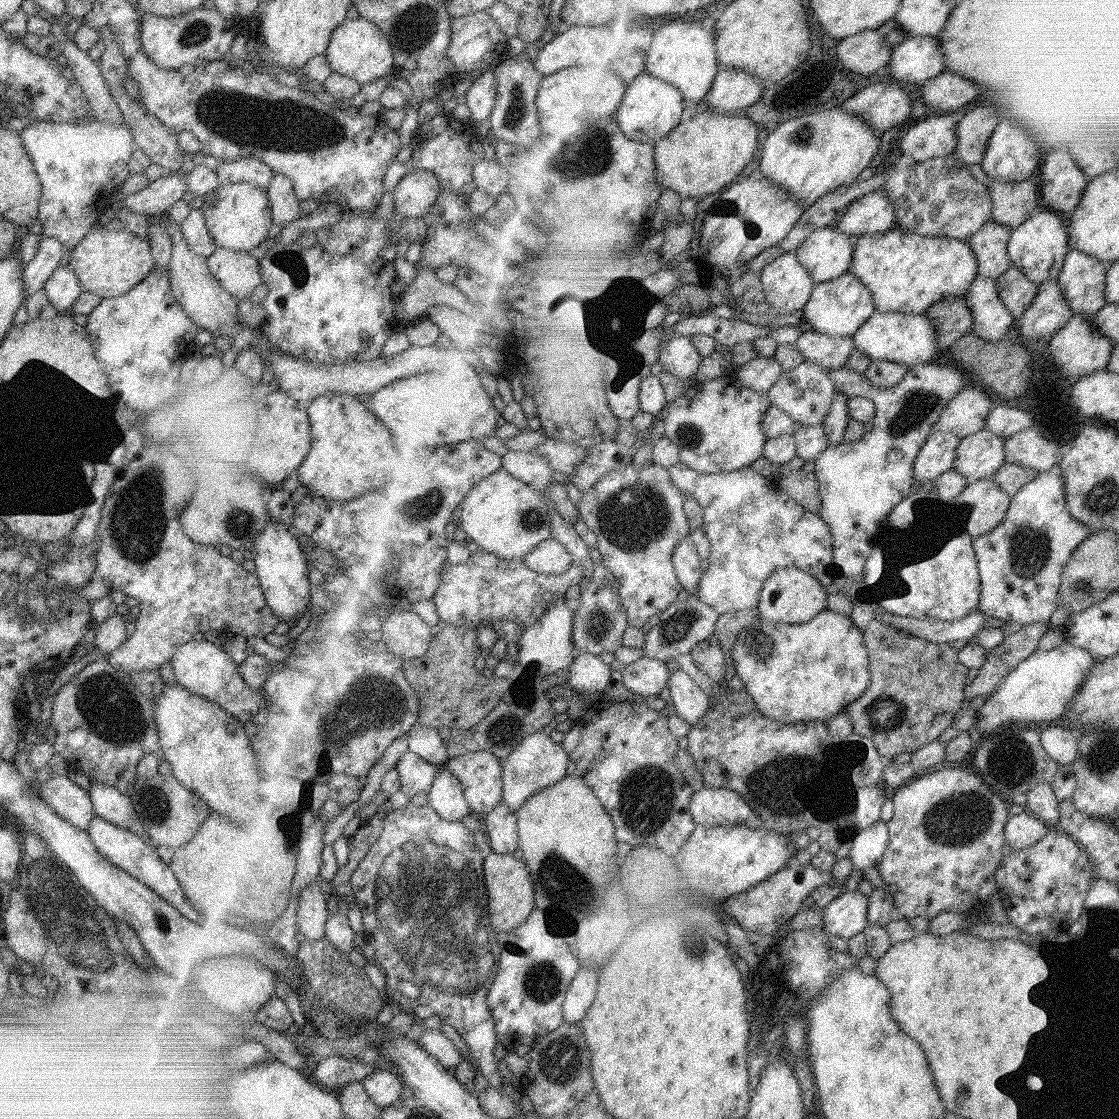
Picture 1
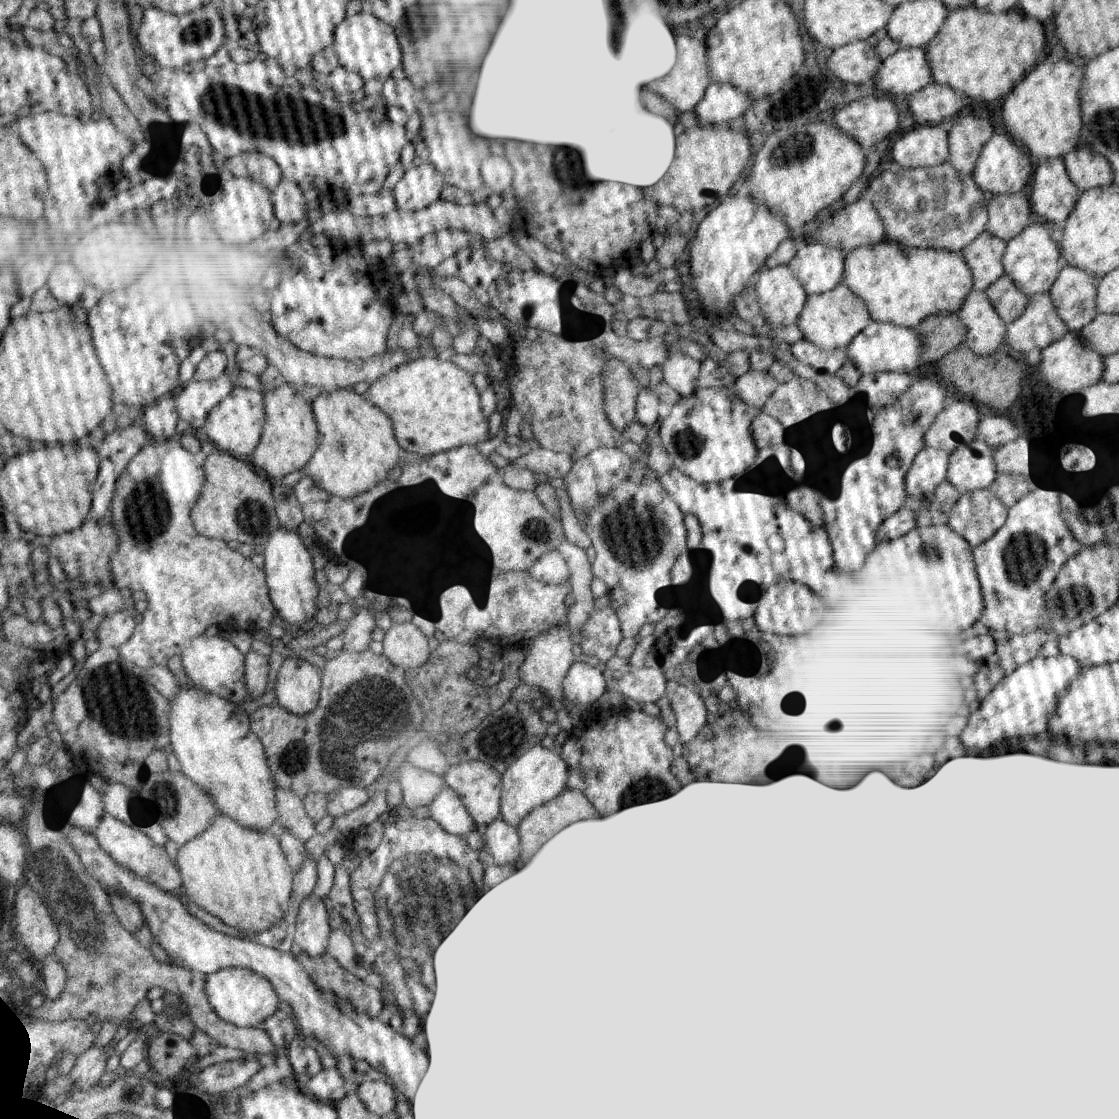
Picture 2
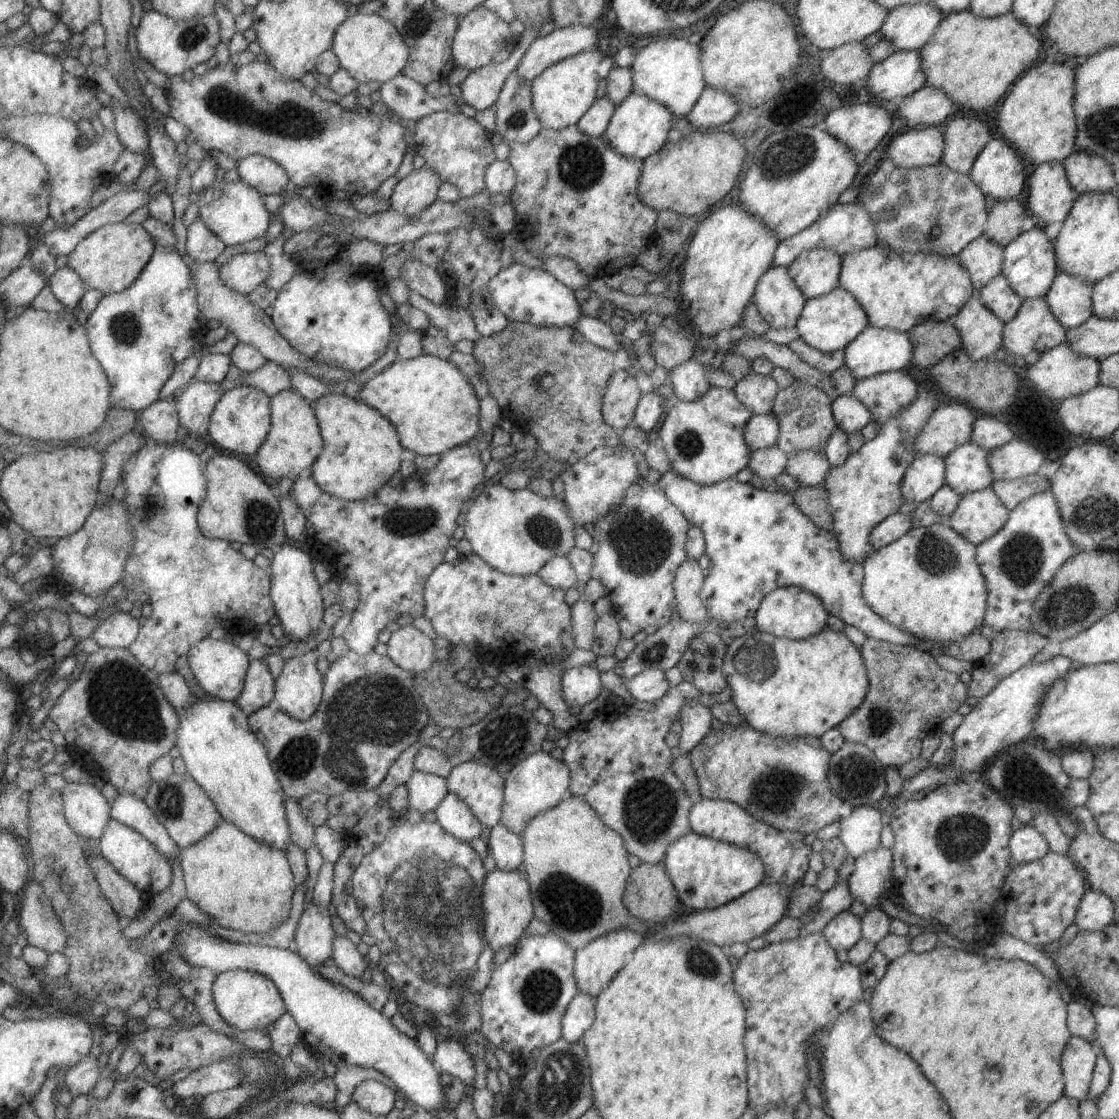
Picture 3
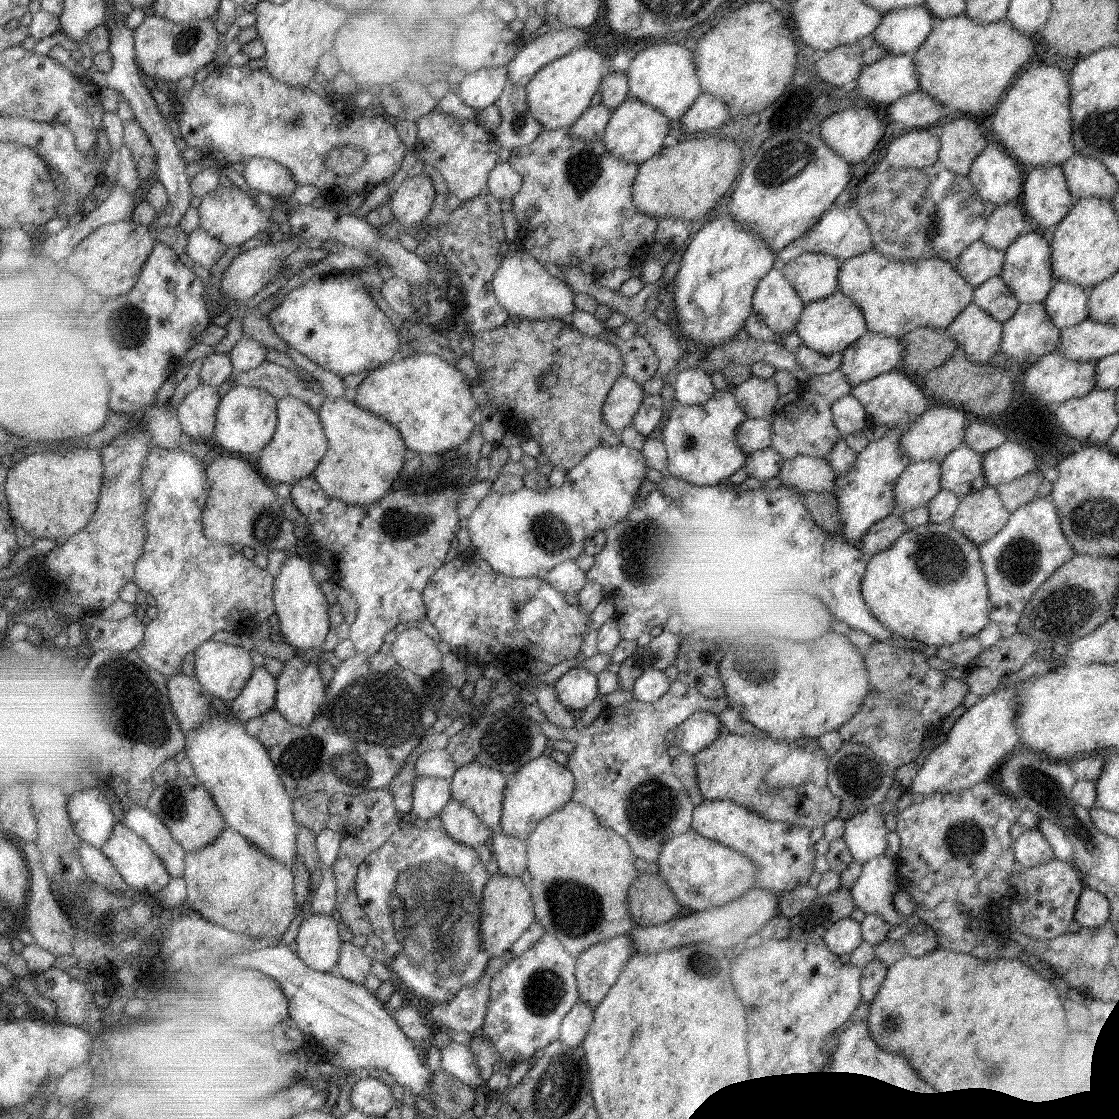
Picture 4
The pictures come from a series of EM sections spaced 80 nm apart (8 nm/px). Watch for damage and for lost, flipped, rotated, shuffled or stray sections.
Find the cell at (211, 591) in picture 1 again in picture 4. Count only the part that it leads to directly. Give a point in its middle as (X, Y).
(201, 587)

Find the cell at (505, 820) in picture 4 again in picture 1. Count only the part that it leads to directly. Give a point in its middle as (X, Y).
(537, 763)

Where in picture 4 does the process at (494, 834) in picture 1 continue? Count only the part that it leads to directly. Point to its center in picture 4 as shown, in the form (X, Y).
(510, 853)

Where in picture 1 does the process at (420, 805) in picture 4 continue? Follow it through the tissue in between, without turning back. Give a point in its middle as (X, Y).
(417, 775)

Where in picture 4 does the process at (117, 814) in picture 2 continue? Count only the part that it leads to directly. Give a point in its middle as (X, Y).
(139, 819)

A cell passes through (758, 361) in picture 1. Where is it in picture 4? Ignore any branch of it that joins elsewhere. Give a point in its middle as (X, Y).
(756, 397)

